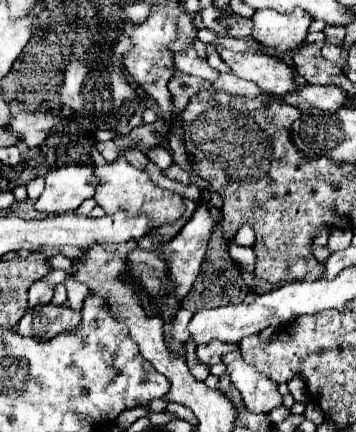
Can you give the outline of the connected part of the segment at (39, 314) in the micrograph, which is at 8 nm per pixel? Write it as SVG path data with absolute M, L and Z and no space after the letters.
M40 304L38 308L28 308L22 320L18 322L18 332L22 336L32 336L36 340L50 340L56 334L66 330L74 330L80 324L80 312L54 306L54 304Z

